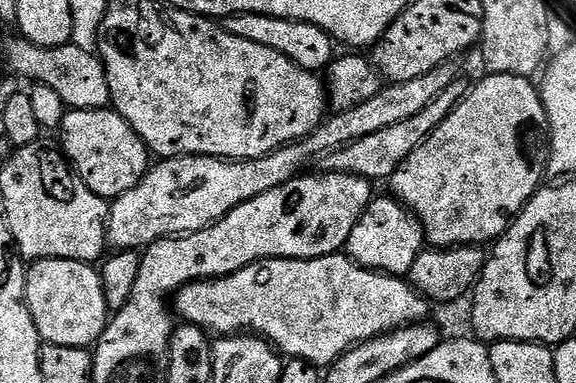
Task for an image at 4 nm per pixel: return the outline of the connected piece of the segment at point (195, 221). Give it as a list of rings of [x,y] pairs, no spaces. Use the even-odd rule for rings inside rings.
[[[454,60],[445,61],[433,67],[433,71],[417,75],[417,79],[384,84],[373,99],[357,103],[357,107],[349,107],[349,111],[332,112],[308,137],[283,145],[264,157],[248,161],[229,161],[221,157],[169,157],[152,164],[133,191],[125,191],[125,195],[110,202],[108,242],[119,251],[139,251],[163,237],[207,229],[241,203],[249,203],[249,199],[257,199],[257,195],[265,195],[265,191],[273,191],[273,187],[281,187],[300,176],[314,157],[326,158],[327,154],[335,153],[357,139],[365,139],[365,135],[374,135],[385,127],[413,119],[413,115],[425,111],[445,87],[454,83],[457,79],[455,64]]]

